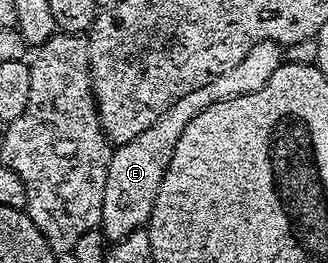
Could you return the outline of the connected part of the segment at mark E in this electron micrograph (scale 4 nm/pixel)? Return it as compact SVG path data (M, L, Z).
M263 40L231 68L231 72L223 72L223 76L215 76L203 88L195 88L188 96L183 96L183 100L178 100L176 104L171 104L147 132L139 132L135 140L120 143L113 151L113 159L107 172L107 192L103 196L103 216L101 217L100 229L104 230L110 243L119 242L126 238L131 232L142 229L148 223L155 196L159 192L159 184L163 184L163 176L171 164L171 156L175 156L175 144L179 144L179 136L199 116L199 112L211 108L211 104L222 102L235 96L243 96L251 92L259 92L267 80L271 80L271 75L275 68L279 68L283 61L283 48L277 42Z

